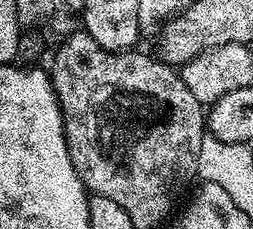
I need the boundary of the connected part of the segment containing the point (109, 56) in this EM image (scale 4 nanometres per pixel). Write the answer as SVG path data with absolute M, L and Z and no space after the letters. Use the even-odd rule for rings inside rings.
M76 30L65 37L65 42L58 50L53 66L50 66L50 77L59 98L60 111L63 114L64 135L67 148L70 150L70 158L77 171L80 166L88 166L88 154L96 150L96 154L105 154L105 149L98 146L96 140L96 108L106 100L108 94L112 94L116 88L134 86L144 80L144 90L152 94L160 94L164 98L164 78L160 78L160 70L172 70L172 82L168 82L168 98L176 102L176 94L184 98L184 102L200 102L196 96L188 98L192 91L186 87L180 73L171 65L138 52L114 53L106 51L86 31ZM176 90L176 94L172 94Z

